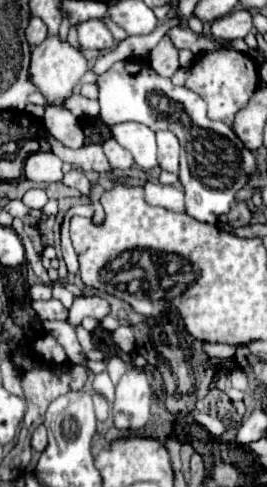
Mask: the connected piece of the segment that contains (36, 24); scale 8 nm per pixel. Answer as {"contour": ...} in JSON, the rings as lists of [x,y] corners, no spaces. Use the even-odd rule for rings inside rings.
{"contour":[[[32,16],[32,18],[30,18],[30,24],[28,24],[28,28],[26,28],[26,40],[28,40],[32,46],[36,46],[36,44],[40,44],[46,36],[48,36],[46,24],[44,24],[38,16]]]}

